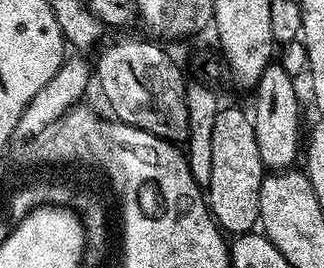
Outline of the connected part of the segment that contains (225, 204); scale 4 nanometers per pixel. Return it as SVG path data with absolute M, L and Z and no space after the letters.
M221 106L214 117L214 137L210 146L210 181L206 188L208 210L217 227L229 236L249 234L260 221L260 190L266 178L264 162L258 157L251 114L245 108L243 111L240 107Z

